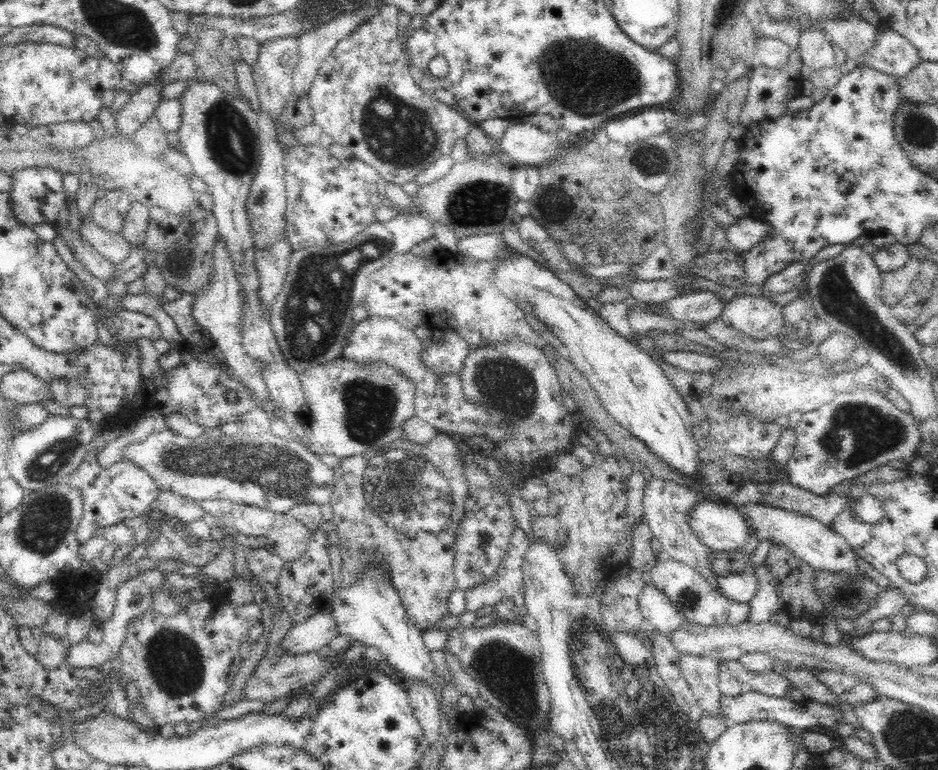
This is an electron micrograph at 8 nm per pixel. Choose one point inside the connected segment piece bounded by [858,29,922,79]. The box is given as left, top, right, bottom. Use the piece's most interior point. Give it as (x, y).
(893, 54)

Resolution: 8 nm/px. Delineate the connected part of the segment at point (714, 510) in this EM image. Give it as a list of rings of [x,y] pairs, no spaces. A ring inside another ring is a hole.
[[[704,499],[694,504],[688,517],[694,535],[713,551],[742,550],[748,540],[742,514],[726,501]]]

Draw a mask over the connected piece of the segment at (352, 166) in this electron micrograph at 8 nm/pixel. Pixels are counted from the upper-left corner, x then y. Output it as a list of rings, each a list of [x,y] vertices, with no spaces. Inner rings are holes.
[[[326,143],[320,146],[288,147],[284,154],[287,236],[294,251],[308,247],[326,248],[352,240],[366,230],[374,219],[374,210],[389,204],[386,181],[364,161],[338,159],[330,155]]]

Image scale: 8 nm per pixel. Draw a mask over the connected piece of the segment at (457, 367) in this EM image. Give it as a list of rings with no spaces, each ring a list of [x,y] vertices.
[[[445,329],[443,341],[426,343],[420,352],[420,359],[432,373],[458,375],[471,350],[472,346],[454,329]]]

